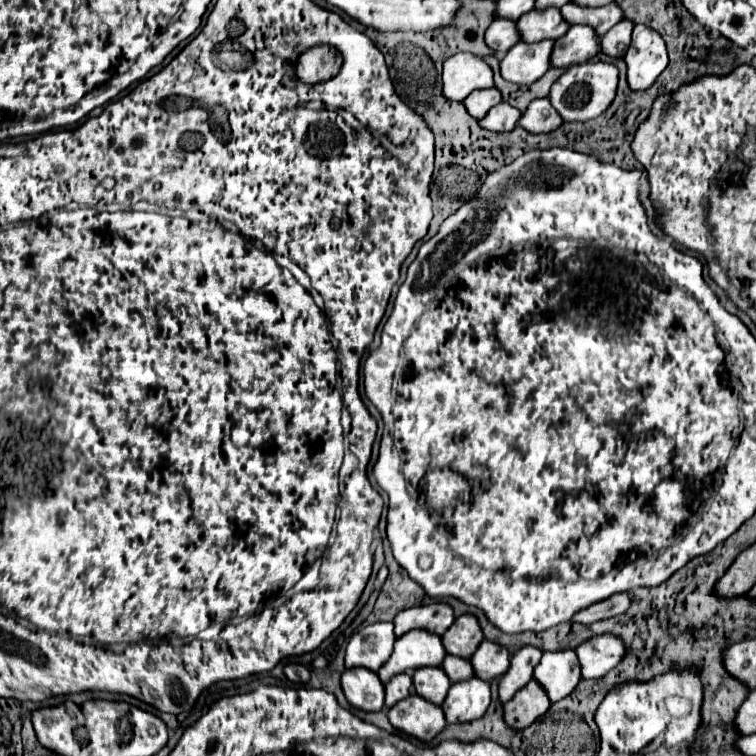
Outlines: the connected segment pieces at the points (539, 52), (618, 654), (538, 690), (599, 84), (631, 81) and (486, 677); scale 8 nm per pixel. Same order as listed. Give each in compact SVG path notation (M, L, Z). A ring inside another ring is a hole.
M542 40L534 44L518 42L508 50L504 60L500 62L500 74L506 82L512 84L532 84L544 76L550 68L552 40Z
M602 634L576 648L582 678L602 678L624 656L624 644L612 634Z
M530 680L516 696L504 704L504 718L512 730L524 730L536 722L548 708L548 696L542 694L542 686L536 680Z
M584 62L564 70L564 74L552 84L548 98L564 122L574 122L574 120L584 122L598 118L610 106L616 94L616 84L618 84L616 66L606 62Z
M634 26L632 44L624 56L624 62L628 66L626 78L630 90L648 90L668 66L668 54L662 36L648 26Z
M484 640L470 660L474 666L474 676L482 678L484 682L490 682L494 678L500 678L508 670L510 654L506 648Z

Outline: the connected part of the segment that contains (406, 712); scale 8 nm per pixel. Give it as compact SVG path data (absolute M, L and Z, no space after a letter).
M416 694L400 700L394 708L390 708L388 720L396 730L422 742L438 736L446 726L442 708L426 702L424 698L418 698Z

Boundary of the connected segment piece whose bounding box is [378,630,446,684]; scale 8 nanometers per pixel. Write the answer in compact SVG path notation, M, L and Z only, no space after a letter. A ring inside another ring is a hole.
M412 630L396 640L394 652L388 658L388 662L380 668L378 678L382 684L386 684L394 674L418 670L424 666L440 668L444 656L446 650L442 646L442 638L426 630Z

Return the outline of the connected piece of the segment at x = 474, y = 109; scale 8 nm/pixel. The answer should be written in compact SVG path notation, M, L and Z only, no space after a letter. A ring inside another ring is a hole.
M488 88L488 90L474 90L474 94L470 94L464 100L464 108L468 110L468 114L476 120L484 118L488 114L488 110L492 106L496 106L498 102L502 102L502 96L496 88Z

